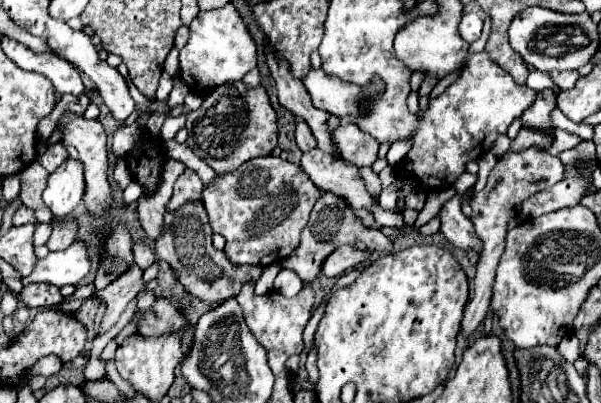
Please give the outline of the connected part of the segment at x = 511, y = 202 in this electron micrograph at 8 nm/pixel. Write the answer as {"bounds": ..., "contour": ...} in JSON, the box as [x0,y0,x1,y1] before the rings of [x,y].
{"bounds":[462,148,564,338],"contour":[[[528,148],[518,154],[504,154],[498,160],[498,164],[494,166],[494,170],[490,172],[486,188],[474,196],[472,224],[476,228],[478,238],[484,242],[484,250],[478,260],[478,270],[476,270],[476,278],[474,278],[474,294],[472,294],[472,300],[468,302],[468,306],[464,310],[464,318],[462,318],[464,338],[468,338],[482,324],[482,320],[488,312],[490,298],[492,298],[494,272],[496,272],[498,260],[500,260],[500,256],[504,252],[504,244],[506,244],[508,220],[520,212],[518,206],[522,204],[522,200],[530,198],[530,194],[536,194],[538,190],[546,190],[546,188],[554,186],[556,182],[562,180],[562,176],[564,176],[564,164],[560,162],[560,158],[554,158],[546,152],[542,152],[540,148]]]}

